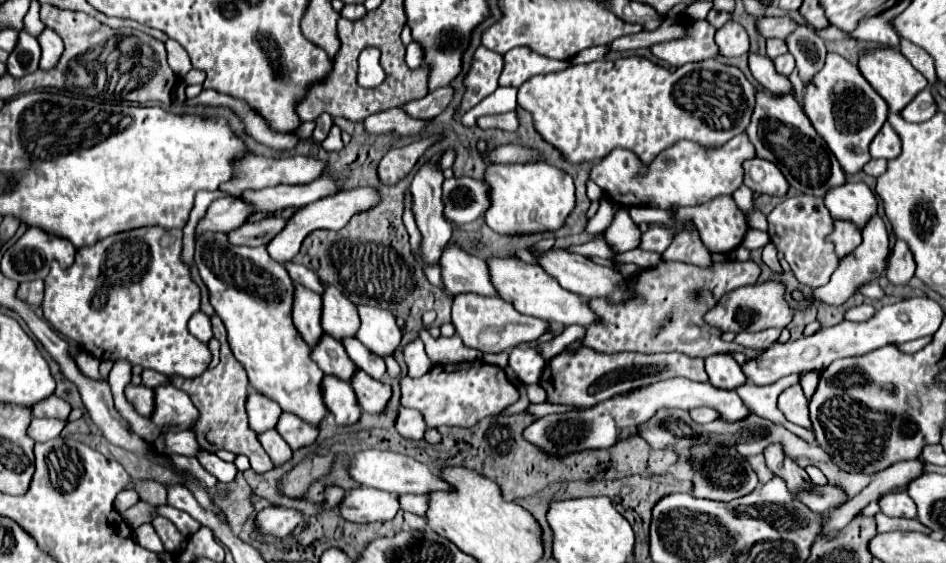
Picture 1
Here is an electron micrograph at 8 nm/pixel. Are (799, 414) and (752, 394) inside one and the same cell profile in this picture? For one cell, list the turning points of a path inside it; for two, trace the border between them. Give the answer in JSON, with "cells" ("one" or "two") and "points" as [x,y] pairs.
{"cells":"two","points":[[790,425],[790,422],[783,416],[782,411],[777,408],[777,400],[788,387],[799,383]]}

